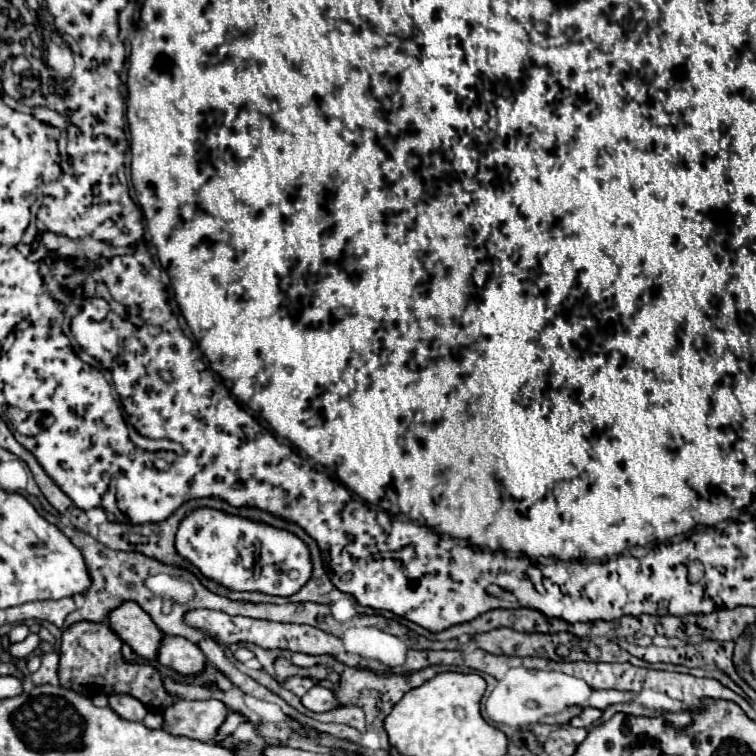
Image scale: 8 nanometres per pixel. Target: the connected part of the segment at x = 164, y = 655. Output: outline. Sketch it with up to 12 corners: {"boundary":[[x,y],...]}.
{"boundary":[[163,635],[157,661],[177,673],[201,673],[205,655],[185,637]]}

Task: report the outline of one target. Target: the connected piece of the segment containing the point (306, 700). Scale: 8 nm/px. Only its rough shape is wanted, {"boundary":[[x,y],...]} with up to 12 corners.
{"boundary":[[321,685],[301,697],[309,711],[331,711],[337,707],[333,691]]}

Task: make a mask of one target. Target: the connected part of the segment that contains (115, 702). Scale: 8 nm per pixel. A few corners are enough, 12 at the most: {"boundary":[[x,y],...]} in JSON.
{"boundary":[[111,695],[123,719],[143,721],[145,705],[131,695]]}

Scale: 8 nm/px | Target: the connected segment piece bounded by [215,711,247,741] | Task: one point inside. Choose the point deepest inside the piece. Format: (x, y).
(233, 721)

